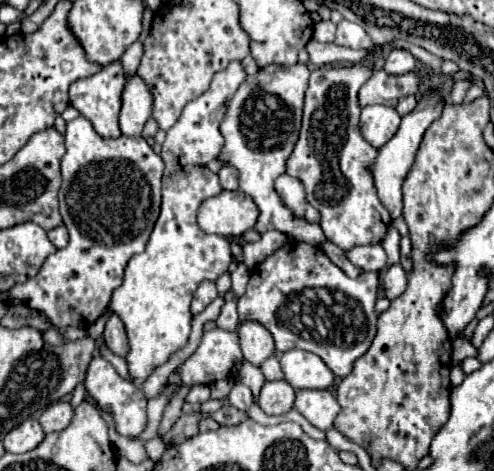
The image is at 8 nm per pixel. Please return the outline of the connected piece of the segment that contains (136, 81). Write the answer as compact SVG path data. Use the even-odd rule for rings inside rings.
M126 74L126 84L122 90L122 110L120 110L120 130L128 138L142 134L146 120L152 114L152 94L144 80L134 74Z

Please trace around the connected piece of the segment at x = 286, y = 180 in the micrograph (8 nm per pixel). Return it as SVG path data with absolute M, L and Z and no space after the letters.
M282 174L276 180L276 192L280 194L282 204L288 206L296 216L303 217L311 223L320 222L319 212L306 200L304 184L298 178L290 174Z

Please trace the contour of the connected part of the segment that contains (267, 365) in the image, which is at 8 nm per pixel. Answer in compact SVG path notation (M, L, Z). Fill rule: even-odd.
M272 354L270 358L266 358L266 360L262 362L260 370L262 370L262 374L266 376L266 380L282 380L282 378L284 378L284 374L282 374L282 370L280 370L278 356L276 356L276 354Z

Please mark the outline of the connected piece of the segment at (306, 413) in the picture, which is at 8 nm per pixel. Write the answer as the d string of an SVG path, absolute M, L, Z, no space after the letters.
M296 390L294 408L320 430L332 428L340 412L340 404L330 390Z

